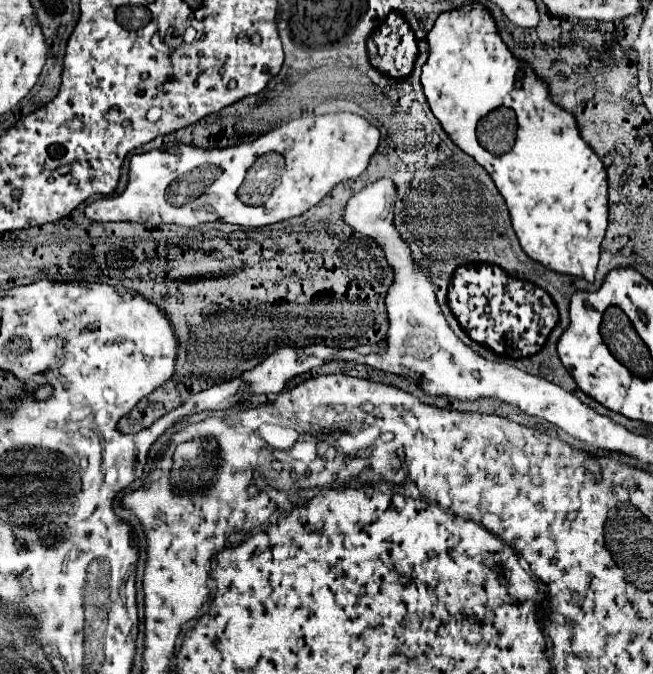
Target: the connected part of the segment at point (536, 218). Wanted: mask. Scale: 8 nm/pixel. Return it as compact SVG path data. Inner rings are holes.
M474 1L468 7L460 7L454 11L444 11L428 33L428 45L430 55L422 67L422 87L428 105L448 133L448 137L456 141L456 145L460 145L464 153L474 157L490 173L498 191L506 199L506 205L510 209L510 221L522 249L528 253L528 257L540 261L548 269L594 281L600 243L608 225L608 177L600 157L580 137L574 115L558 107L550 97L548 83L538 79L538 75L526 61L510 53L510 49L498 35L490 11L480 1ZM498 105L514 109L518 119L518 135L514 149L504 155L488 153L476 139L478 119L496 109Z

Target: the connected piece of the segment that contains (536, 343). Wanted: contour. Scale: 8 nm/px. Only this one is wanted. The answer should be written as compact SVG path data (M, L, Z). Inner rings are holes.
M468 263L454 271L452 289L448 289L448 305L462 329L474 341L512 359L538 353L558 321L558 309L542 287L520 281L510 273L506 275L504 269L488 263Z

